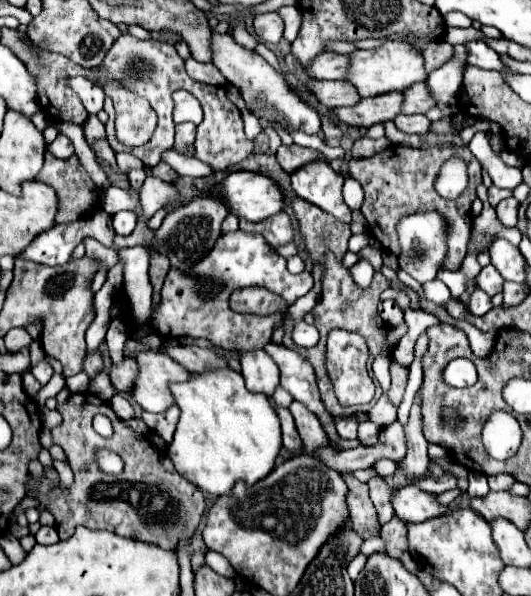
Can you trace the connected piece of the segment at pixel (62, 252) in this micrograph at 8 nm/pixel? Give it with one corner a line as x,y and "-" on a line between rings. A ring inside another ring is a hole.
100,211
88,219
80,219
68,225
54,225
48,231
42,231
20,253
20,257
42,265
64,265
82,239
94,236
102,245
112,247
114,235
112,217
106,211

